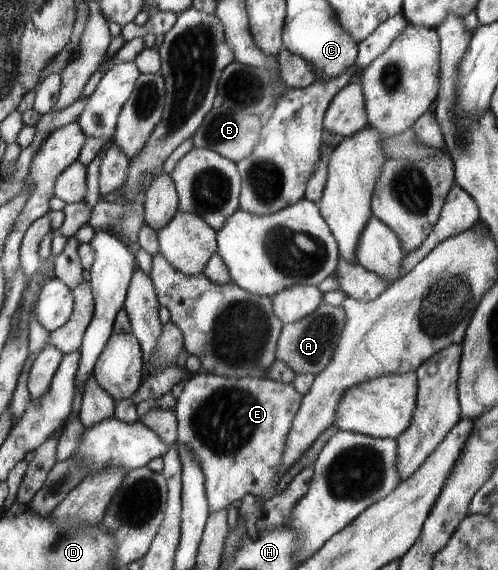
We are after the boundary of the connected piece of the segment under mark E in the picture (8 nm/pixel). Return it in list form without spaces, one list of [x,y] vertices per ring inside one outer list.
[[[199,372],[191,376],[176,399],[177,439],[176,446],[193,448],[195,460],[201,466],[205,477],[205,494],[209,512],[217,512],[229,507],[233,501],[242,500],[245,496],[261,496],[267,501],[276,496],[285,452],[285,440],[293,420],[300,412],[301,393],[290,384],[275,382],[269,378],[225,378],[209,373]]]

